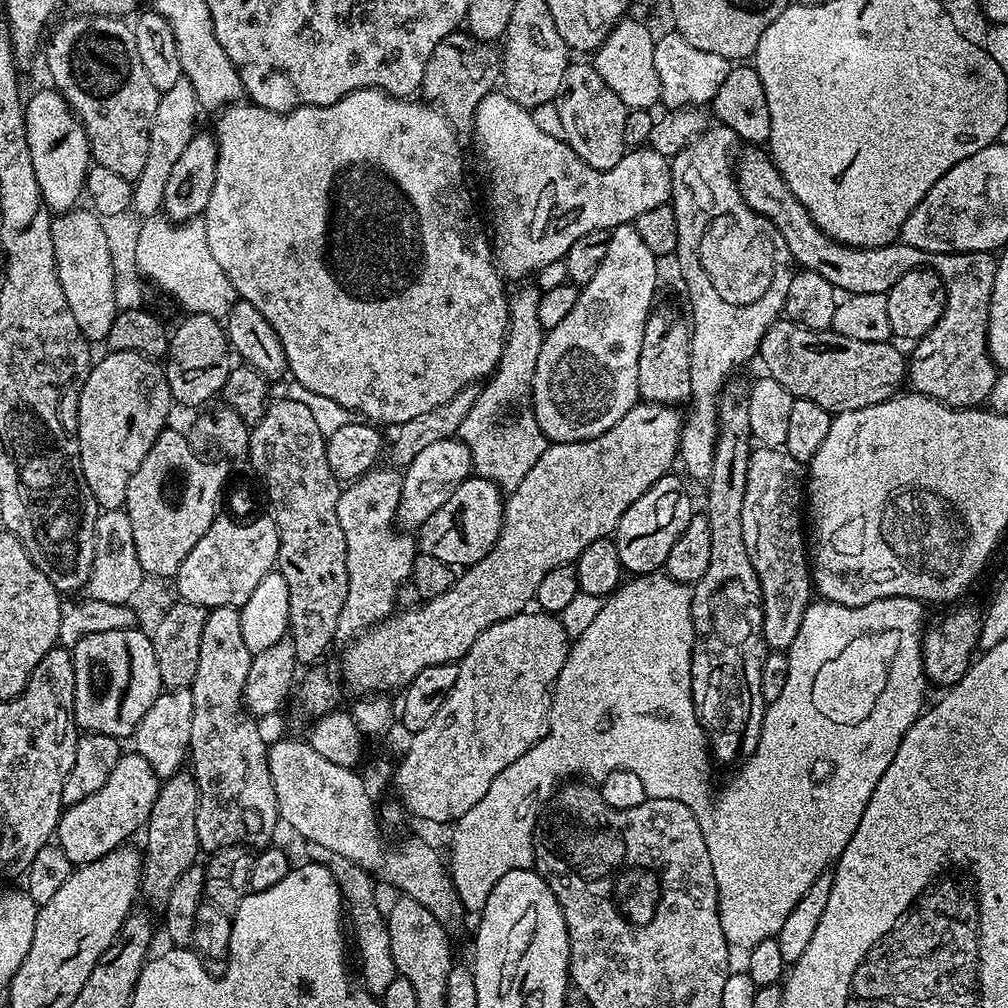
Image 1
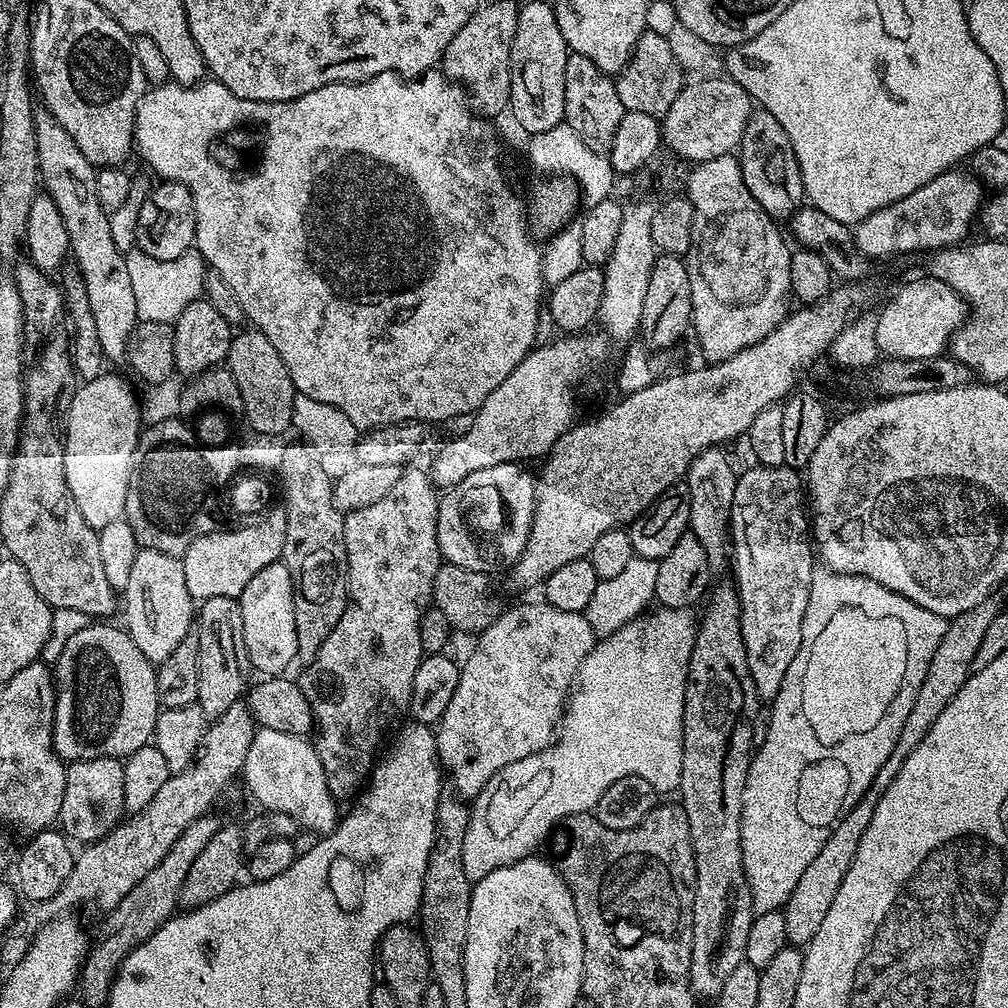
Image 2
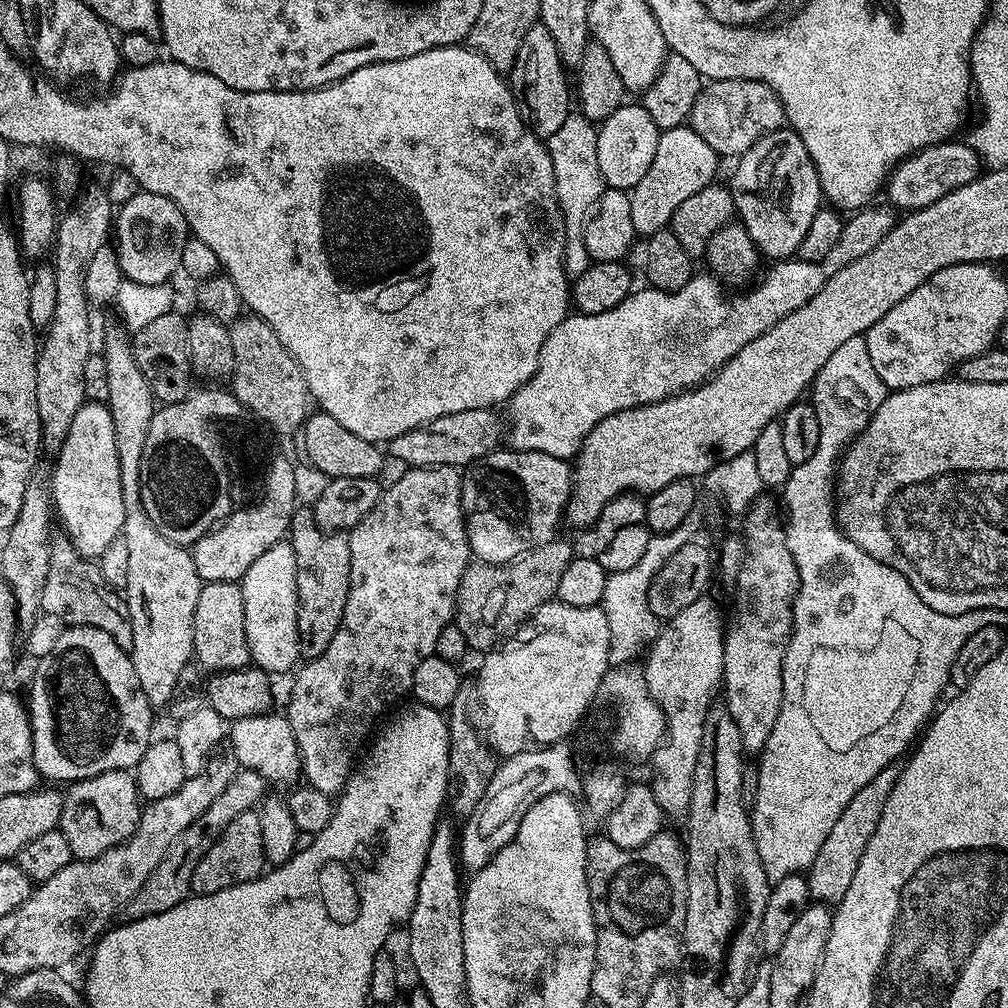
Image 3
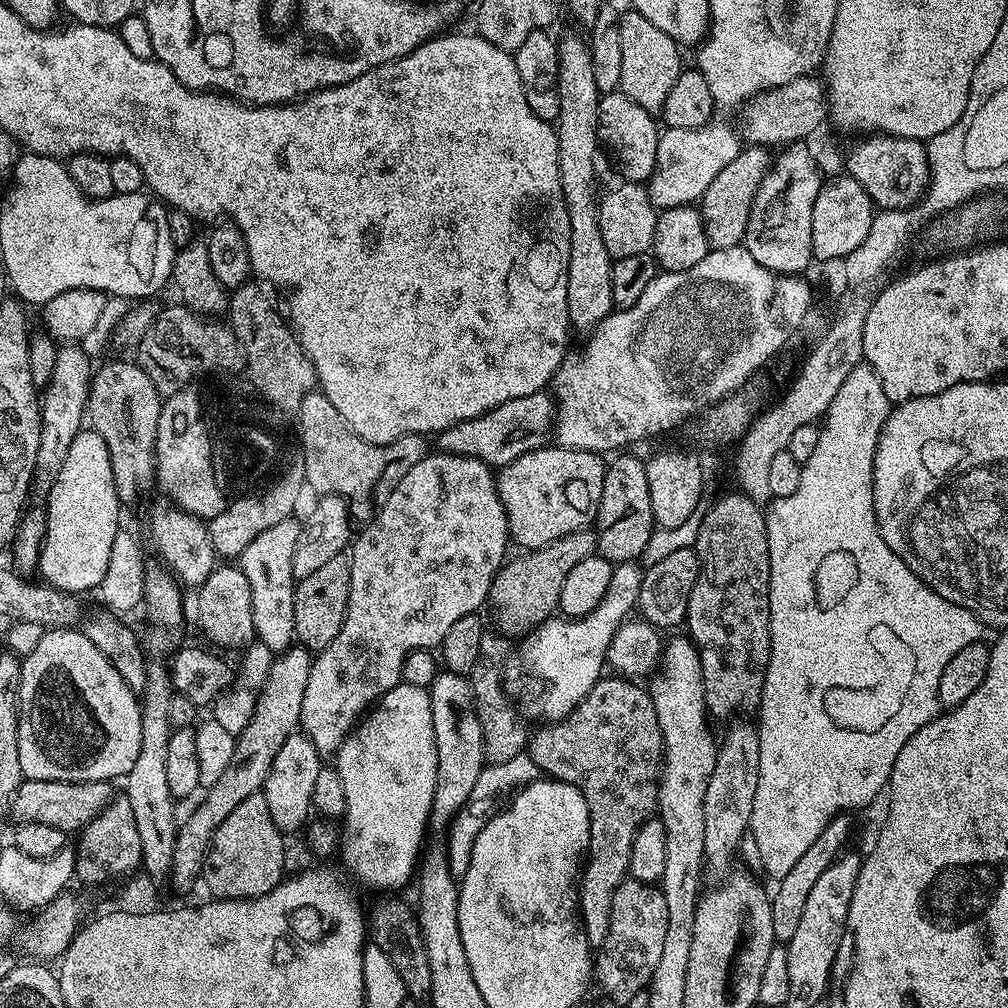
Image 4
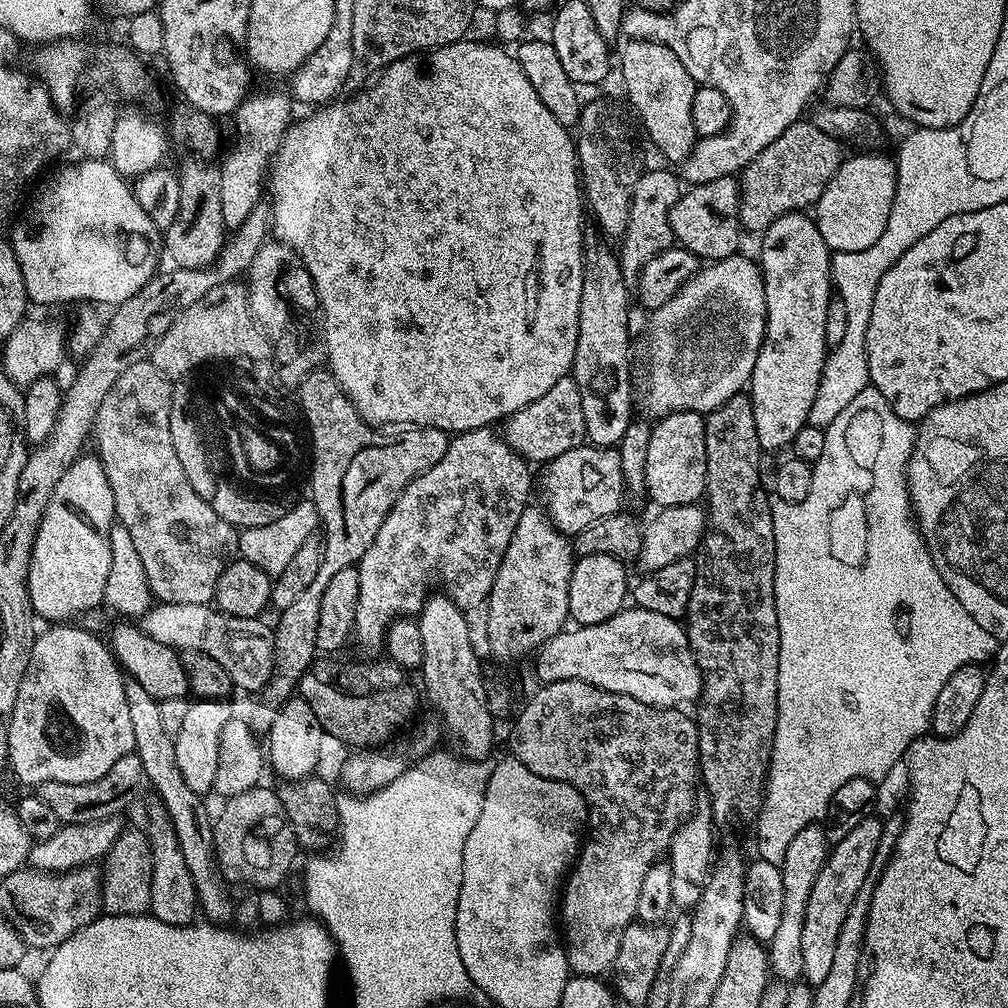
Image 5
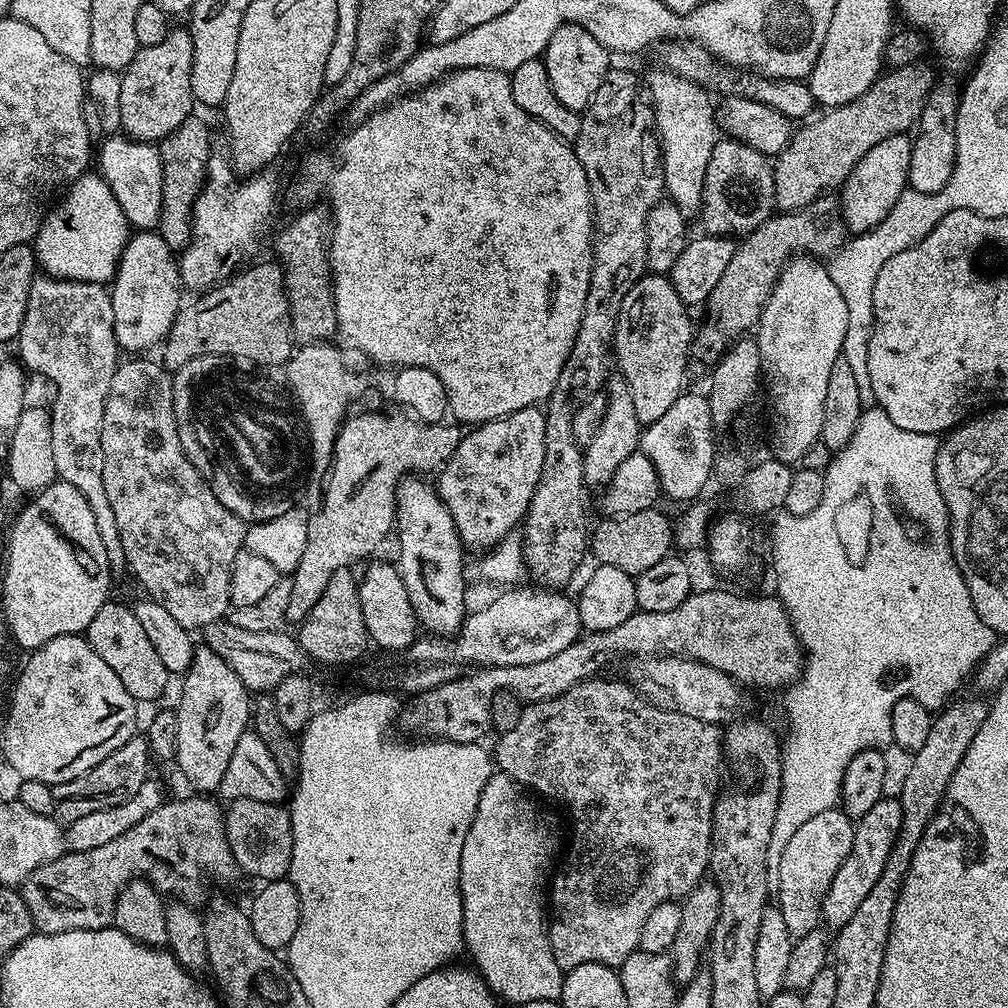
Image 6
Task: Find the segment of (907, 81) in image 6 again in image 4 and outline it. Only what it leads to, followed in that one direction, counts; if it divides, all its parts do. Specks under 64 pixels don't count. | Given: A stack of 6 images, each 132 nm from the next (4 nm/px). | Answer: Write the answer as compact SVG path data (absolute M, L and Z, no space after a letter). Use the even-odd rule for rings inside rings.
M745 147L734 158L734 162L730 162L730 166L726 166L722 174L718 174L714 182L710 182L710 186L706 186L704 195L698 201L698 207L709 249L735 248L743 241L754 194L771 168L773 159L773 153L767 147Z

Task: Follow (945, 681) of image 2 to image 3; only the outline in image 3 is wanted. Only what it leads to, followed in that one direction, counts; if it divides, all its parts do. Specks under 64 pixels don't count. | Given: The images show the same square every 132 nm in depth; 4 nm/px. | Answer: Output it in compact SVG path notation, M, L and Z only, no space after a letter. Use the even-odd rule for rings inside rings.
M899 763L888 764L854 798L850 798L850 803L846 805L846 810L838 814L838 822L834 822L830 834L826 834L826 842L822 842L822 847L818 850L818 858L808 867L808 895L813 901L835 906L840 899L850 890L850 882L854 879L854 874L858 870L858 862L862 862L862 850L866 850L866 845L870 843L870 838L874 838L874 830L878 830L878 818L882 818L882 809L886 806L886 801L890 799L890 790L894 790L894 782L898 782L901 765Z

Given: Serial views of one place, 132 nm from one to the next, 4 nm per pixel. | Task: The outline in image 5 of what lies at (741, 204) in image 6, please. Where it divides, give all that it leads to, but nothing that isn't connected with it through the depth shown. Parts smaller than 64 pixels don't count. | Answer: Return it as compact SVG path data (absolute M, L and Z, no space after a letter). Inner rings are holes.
M737 177L714 178L714 182L694 184L681 191L678 202L674 202L674 210L670 210L670 228L673 241L693 252L701 262L715 262L737 255L741 251L742 237Z

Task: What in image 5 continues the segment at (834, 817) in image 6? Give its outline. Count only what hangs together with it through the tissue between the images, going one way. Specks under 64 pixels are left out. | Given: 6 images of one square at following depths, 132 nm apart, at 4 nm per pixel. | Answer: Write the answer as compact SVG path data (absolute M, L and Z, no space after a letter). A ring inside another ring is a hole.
M812 825L798 832L790 842L786 857L780 865L784 882L784 903L781 921L777 931L768 943L768 967L775 979L785 982L799 981L804 975L802 970L802 929L806 916L806 904L809 902L810 890L817 880L821 868L827 860L830 844L823 827Z

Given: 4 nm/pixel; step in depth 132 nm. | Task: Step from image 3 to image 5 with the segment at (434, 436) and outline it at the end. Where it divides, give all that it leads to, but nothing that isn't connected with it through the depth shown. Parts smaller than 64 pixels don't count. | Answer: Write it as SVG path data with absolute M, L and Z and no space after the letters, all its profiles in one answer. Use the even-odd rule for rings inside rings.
M571 375L558 378L542 398L534 398L530 406L522 406L502 424L506 443L533 465L547 465L549 460L566 454L566 450L581 447L586 440L586 418L582 415L582 394ZM536 463L536 464L535 464Z

